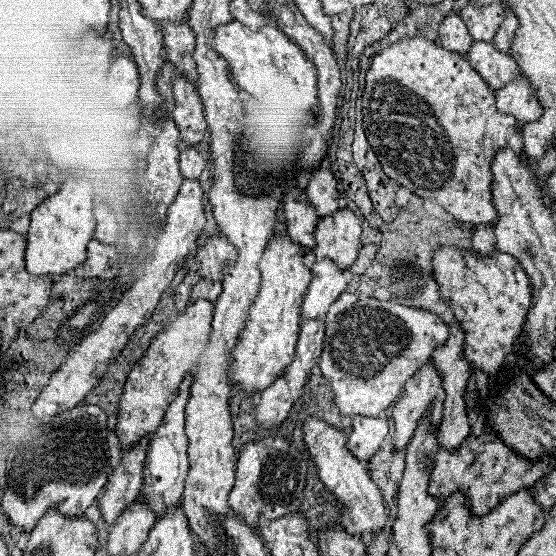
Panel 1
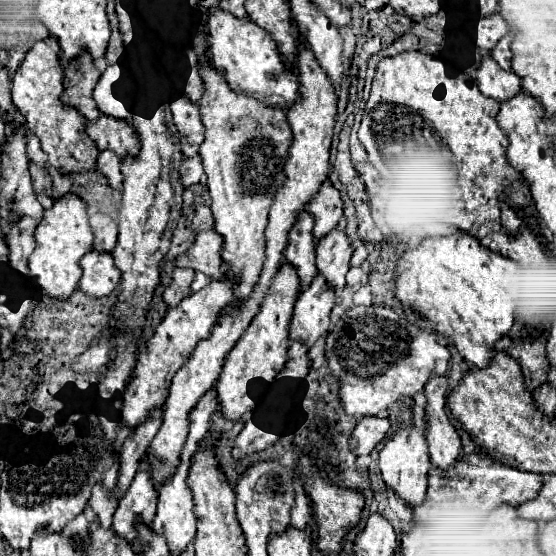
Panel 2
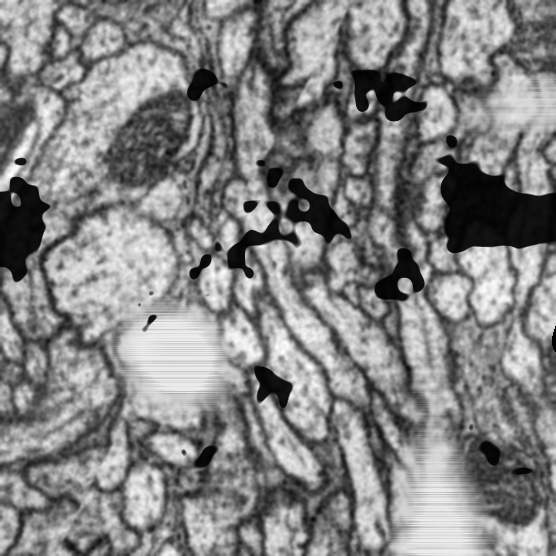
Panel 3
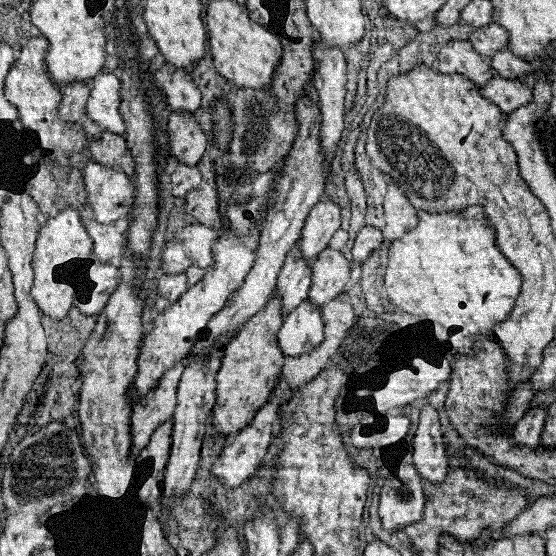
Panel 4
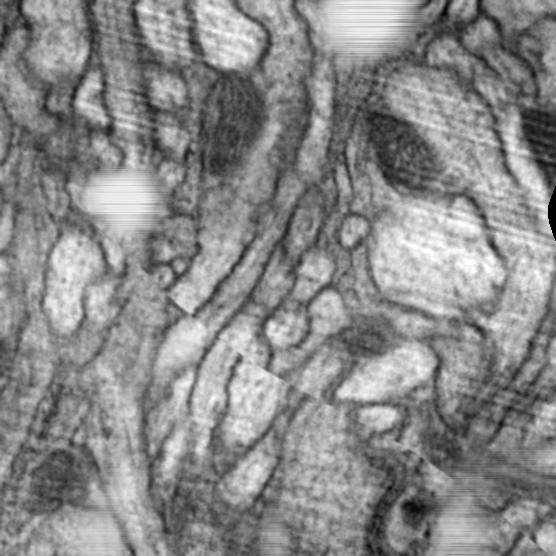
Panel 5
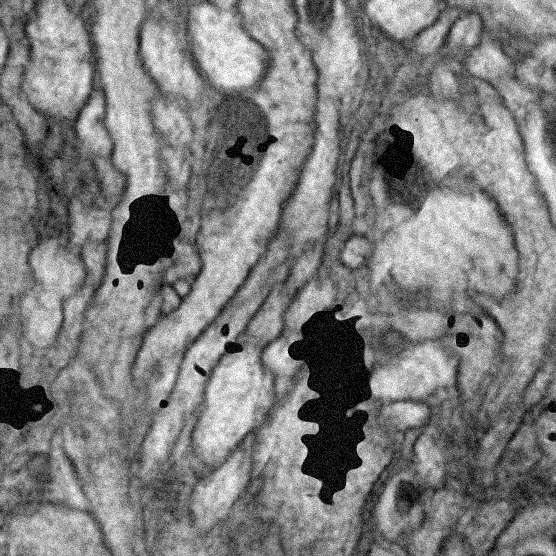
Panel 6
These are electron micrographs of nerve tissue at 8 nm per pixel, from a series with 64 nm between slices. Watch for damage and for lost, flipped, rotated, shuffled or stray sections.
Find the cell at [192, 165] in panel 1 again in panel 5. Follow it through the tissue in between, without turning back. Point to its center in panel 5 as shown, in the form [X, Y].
[170, 175]

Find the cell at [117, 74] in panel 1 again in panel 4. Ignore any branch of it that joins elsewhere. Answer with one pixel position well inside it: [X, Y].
[103, 106]

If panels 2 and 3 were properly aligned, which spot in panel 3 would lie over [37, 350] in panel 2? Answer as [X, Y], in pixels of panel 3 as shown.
[510, 366]

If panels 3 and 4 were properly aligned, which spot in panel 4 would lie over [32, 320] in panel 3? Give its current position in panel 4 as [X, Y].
[531, 336]

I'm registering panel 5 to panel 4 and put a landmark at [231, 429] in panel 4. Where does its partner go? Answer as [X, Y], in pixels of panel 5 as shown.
[243, 439]

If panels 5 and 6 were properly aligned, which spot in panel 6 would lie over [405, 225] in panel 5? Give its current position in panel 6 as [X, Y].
[426, 223]

